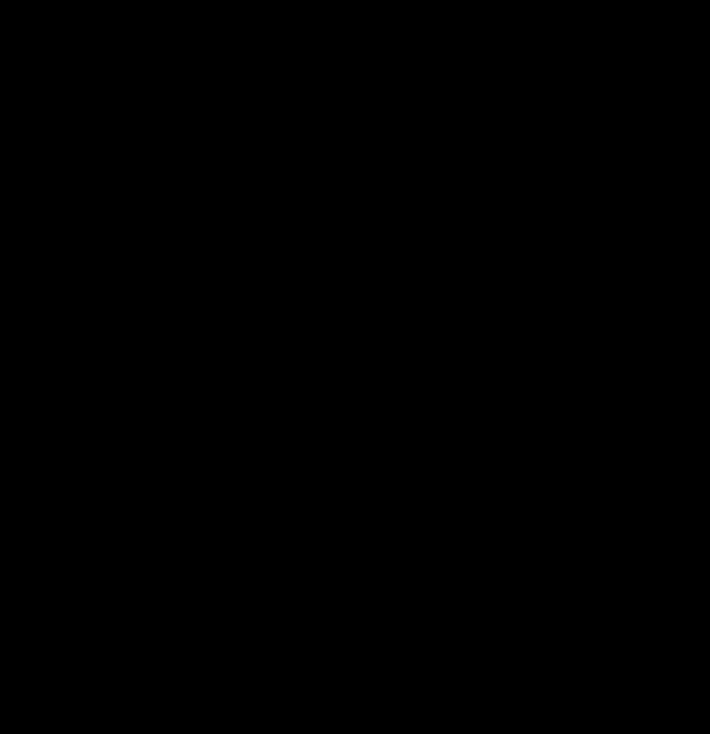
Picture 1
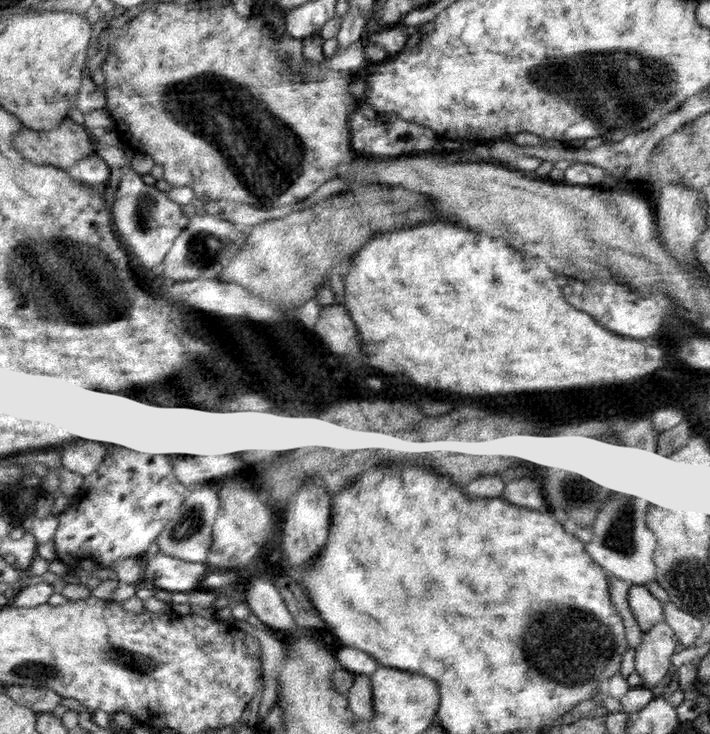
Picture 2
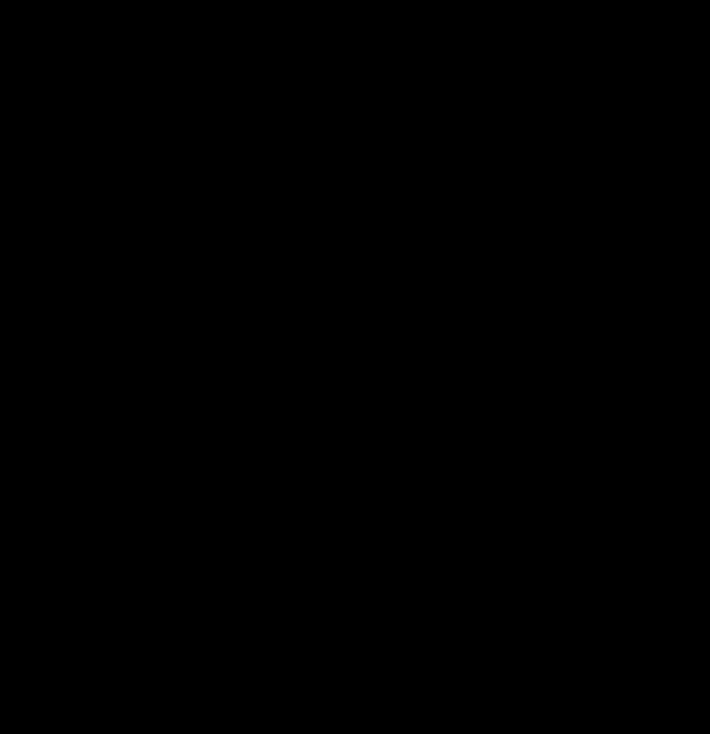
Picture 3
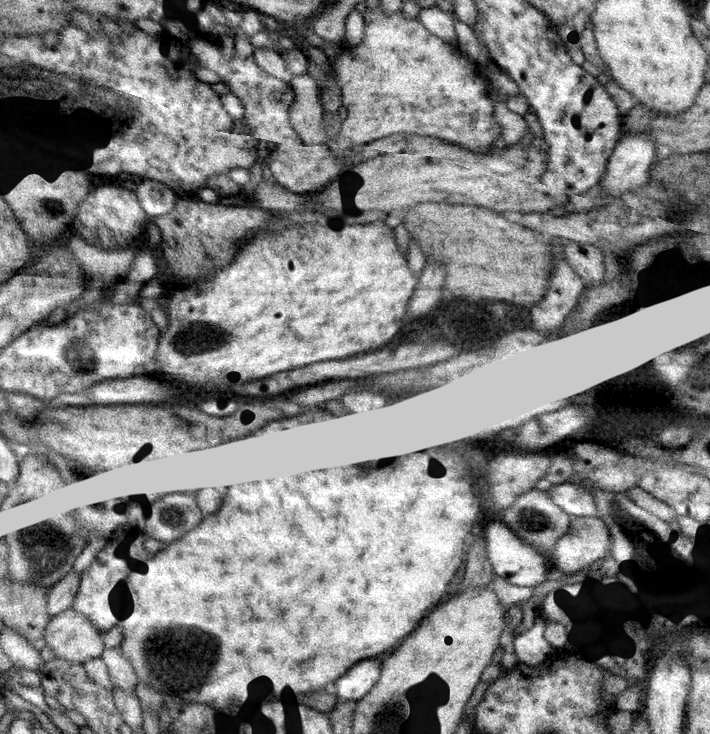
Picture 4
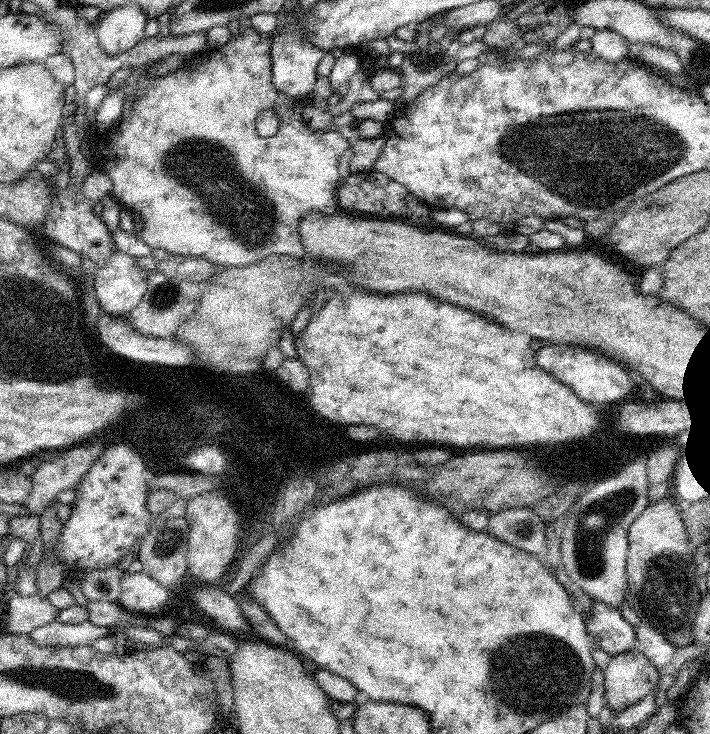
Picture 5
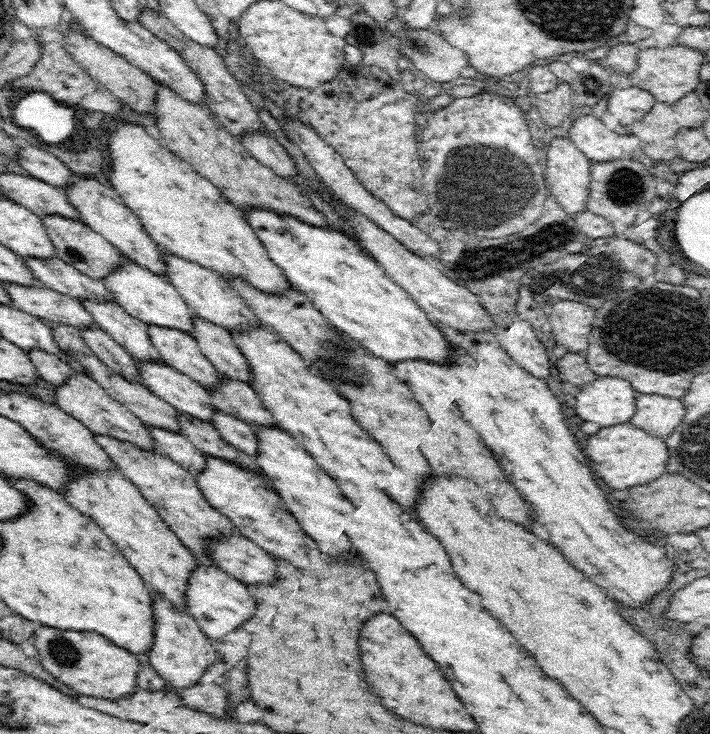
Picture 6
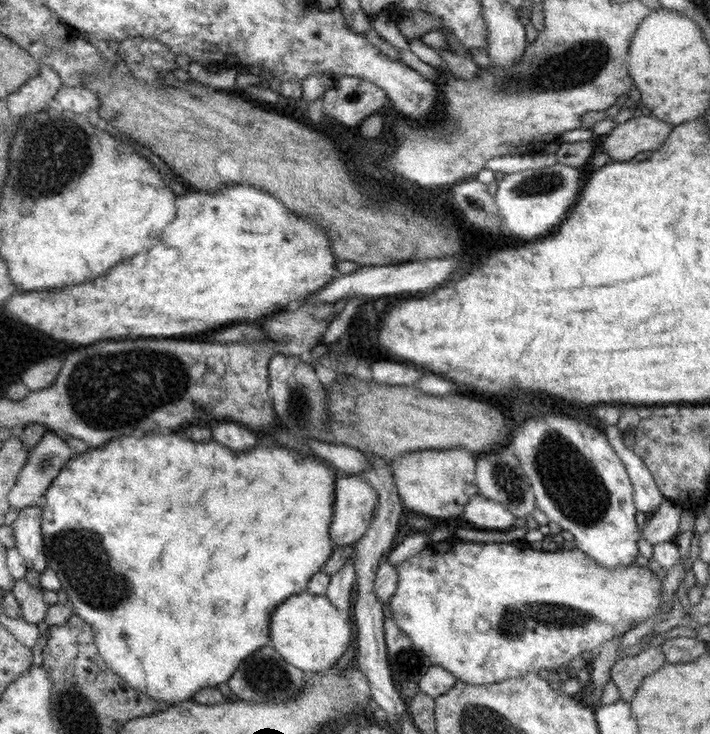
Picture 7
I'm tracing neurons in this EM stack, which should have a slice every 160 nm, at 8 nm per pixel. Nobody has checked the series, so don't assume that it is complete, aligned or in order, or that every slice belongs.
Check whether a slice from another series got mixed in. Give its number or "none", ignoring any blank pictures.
6

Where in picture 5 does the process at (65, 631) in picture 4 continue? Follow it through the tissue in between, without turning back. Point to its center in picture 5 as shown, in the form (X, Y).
(629, 677)

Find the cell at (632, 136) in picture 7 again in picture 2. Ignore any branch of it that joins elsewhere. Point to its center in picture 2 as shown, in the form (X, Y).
(62, 147)

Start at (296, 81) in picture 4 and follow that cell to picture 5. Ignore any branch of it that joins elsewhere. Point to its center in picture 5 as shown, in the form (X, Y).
(188, 158)

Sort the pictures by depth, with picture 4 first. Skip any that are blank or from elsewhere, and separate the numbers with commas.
4, 5, 2, 7

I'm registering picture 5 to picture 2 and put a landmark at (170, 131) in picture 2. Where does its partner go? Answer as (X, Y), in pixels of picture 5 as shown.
(150, 194)

